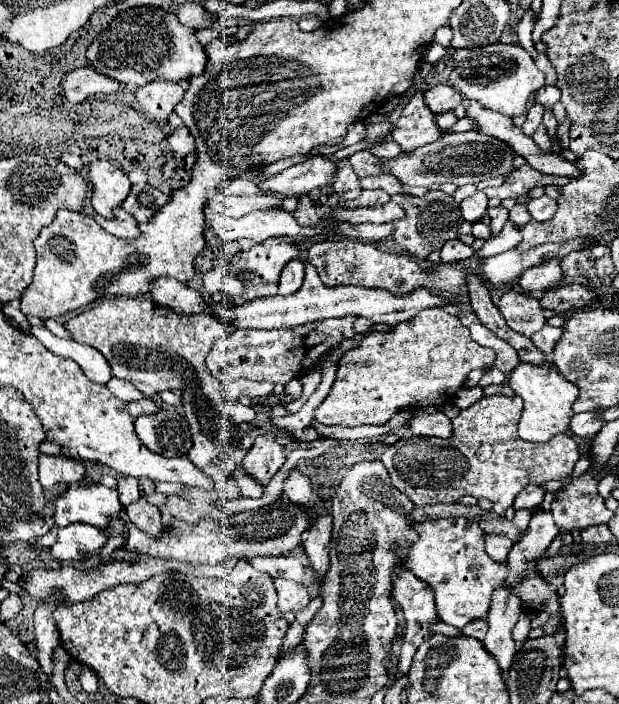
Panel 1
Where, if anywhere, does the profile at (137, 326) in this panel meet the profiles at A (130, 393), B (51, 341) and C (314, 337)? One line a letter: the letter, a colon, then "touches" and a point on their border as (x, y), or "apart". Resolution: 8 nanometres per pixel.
A: touches (129, 382)
B: touches (97, 351)
C: touches (207, 355)

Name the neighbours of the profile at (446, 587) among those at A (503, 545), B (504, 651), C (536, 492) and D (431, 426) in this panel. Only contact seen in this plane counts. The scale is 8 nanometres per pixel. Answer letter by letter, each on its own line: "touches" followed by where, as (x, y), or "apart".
A: touches (489, 554)
B: touches (492, 599)
C: apart
D: apart

